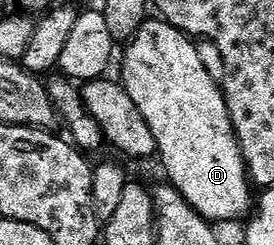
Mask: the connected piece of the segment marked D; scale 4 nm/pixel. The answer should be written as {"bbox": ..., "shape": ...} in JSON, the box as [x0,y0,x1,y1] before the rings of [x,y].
{"bbox":[120,17,252,224],"shape":[[[158,17],[147,18],[142,27],[134,35],[134,38],[125,44],[126,52],[122,55],[122,79],[120,78],[120,86],[126,92],[126,98],[134,104],[134,108],[144,117],[144,121],[148,125],[148,129],[154,138],[154,145],[157,154],[162,154],[162,167],[166,170],[169,186],[175,191],[181,193],[182,197],[188,201],[188,205],[192,205],[192,209],[196,209],[196,213],[200,213],[202,218],[207,221],[213,221],[215,224],[222,223],[225,219],[238,219],[249,216],[252,211],[252,199],[250,203],[250,191],[248,186],[248,176],[246,173],[246,162],[242,159],[242,150],[238,147],[238,140],[234,137],[234,126],[230,124],[230,114],[226,108],[226,96],[223,95],[221,86],[212,76],[206,72],[206,67],[202,64],[202,59],[198,56],[198,51],[193,47],[191,40],[183,31],[173,27],[171,23],[163,21]]]}

